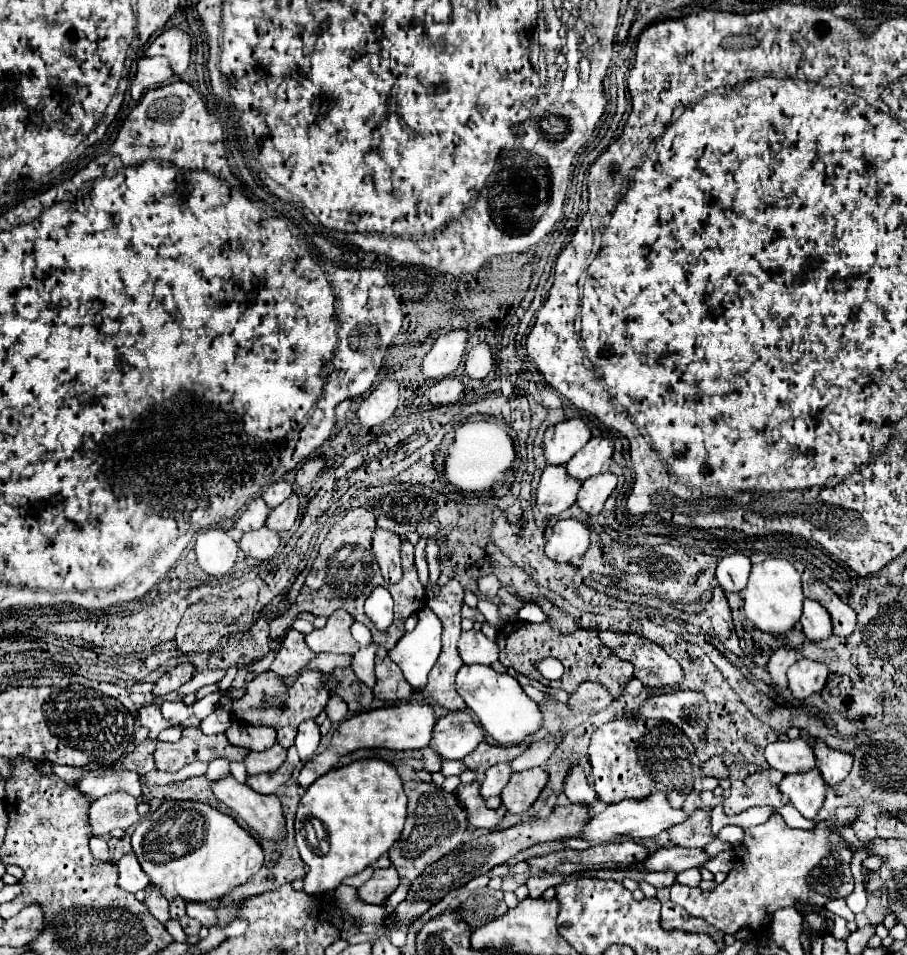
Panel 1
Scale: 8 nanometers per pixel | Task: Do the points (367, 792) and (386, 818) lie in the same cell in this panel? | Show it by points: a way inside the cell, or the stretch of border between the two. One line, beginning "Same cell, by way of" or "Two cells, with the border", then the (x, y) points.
Same cell, by way of (375, 806)

